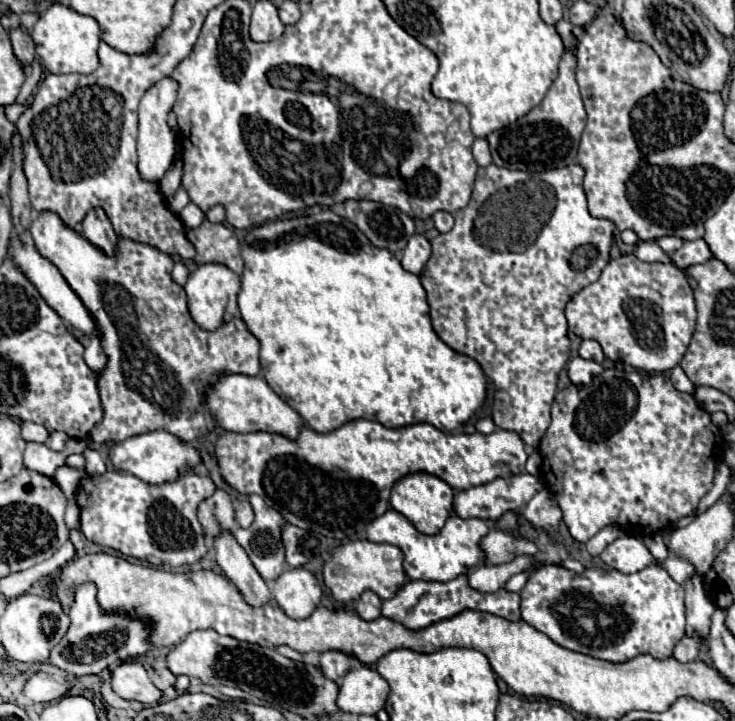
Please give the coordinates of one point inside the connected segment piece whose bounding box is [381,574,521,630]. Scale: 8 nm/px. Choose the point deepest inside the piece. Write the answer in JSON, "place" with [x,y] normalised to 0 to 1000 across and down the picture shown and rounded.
{"place":[569,838]}

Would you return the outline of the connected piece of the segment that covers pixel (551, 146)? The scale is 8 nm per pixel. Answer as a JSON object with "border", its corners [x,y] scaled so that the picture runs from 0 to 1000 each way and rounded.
{"border":[[[769,72],[761,89],[761,105],[755,108],[739,141],[728,147],[720,158],[706,164],[701,172],[693,172],[665,186],[663,197],[668,205],[671,227],[693,236],[739,239],[782,227],[780,202],[788,197],[793,178],[796,178],[796,150],[782,111],[782,75]]]}

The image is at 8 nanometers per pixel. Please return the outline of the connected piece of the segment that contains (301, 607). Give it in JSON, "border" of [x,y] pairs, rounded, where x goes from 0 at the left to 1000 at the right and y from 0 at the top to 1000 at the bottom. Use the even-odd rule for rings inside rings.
{"border":[[[393,788],[374,804],[371,827],[390,854],[418,857],[434,840],[439,818],[420,791]]]}

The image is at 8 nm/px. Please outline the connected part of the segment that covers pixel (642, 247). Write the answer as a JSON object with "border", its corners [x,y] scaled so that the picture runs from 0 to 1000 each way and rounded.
{"border":[[[867,336],[864,355],[875,363],[910,363],[910,355],[891,336]]]}

